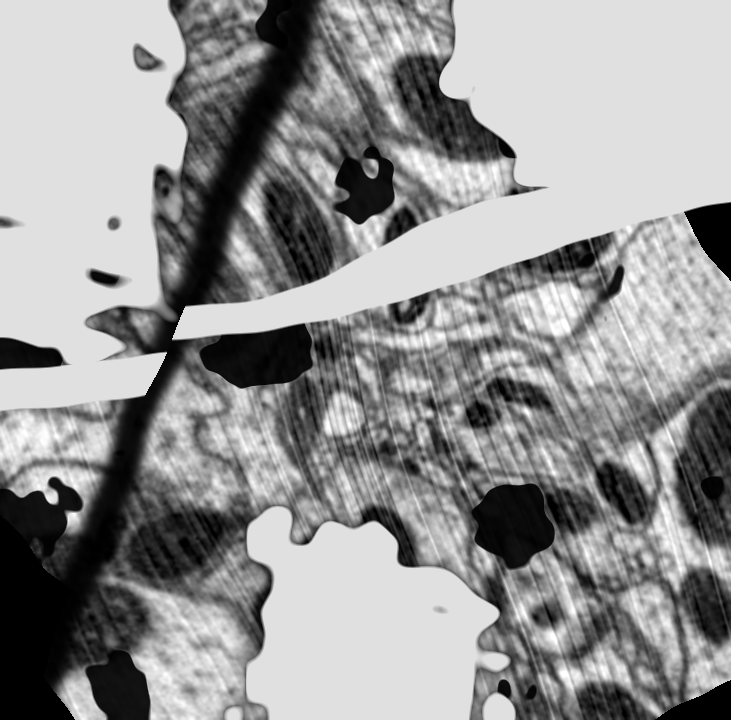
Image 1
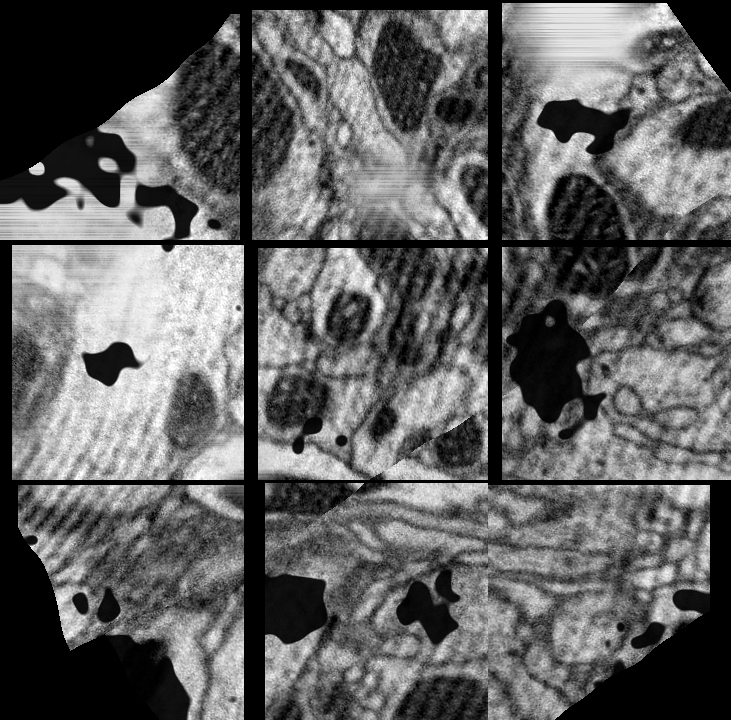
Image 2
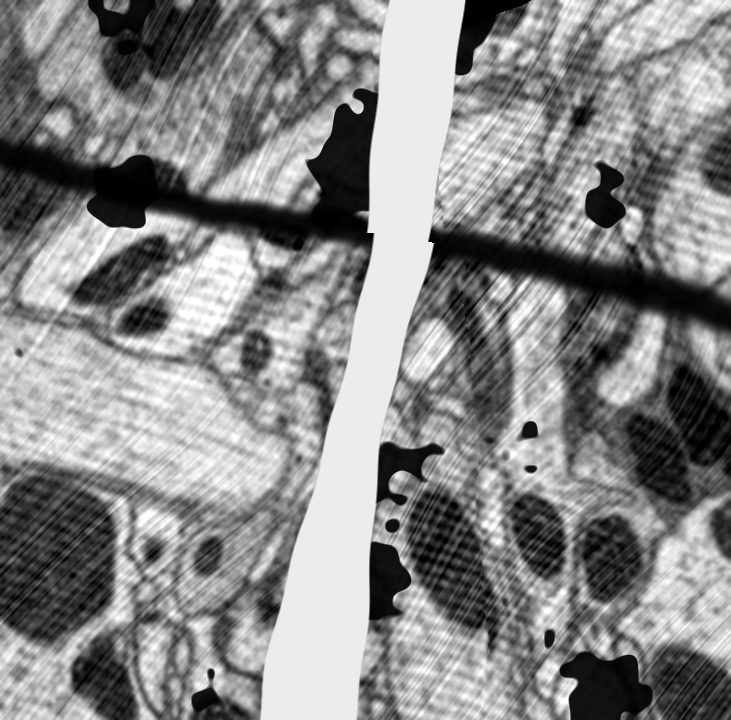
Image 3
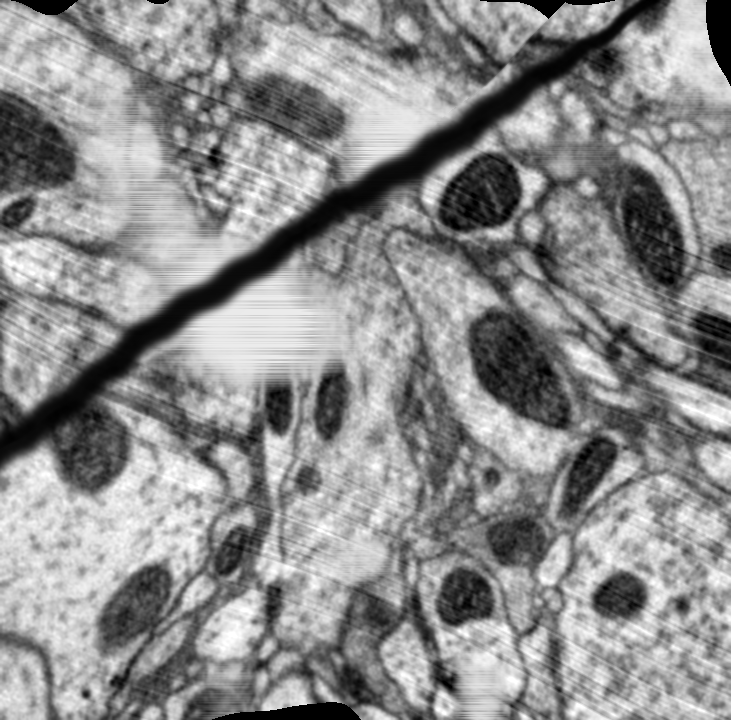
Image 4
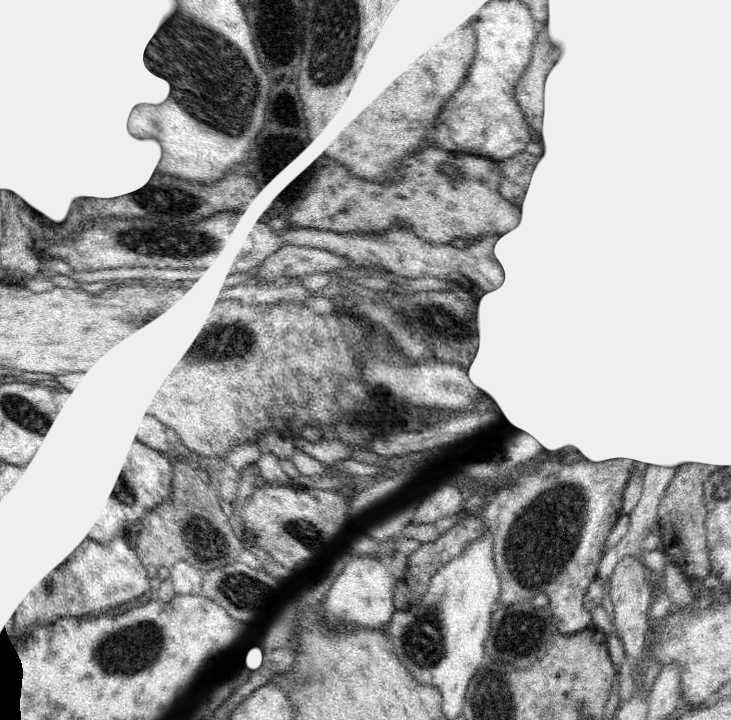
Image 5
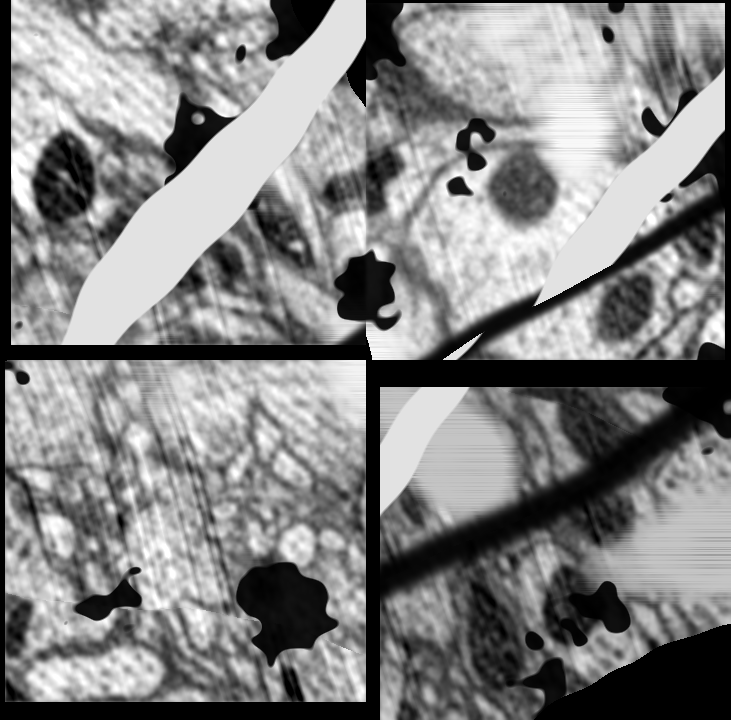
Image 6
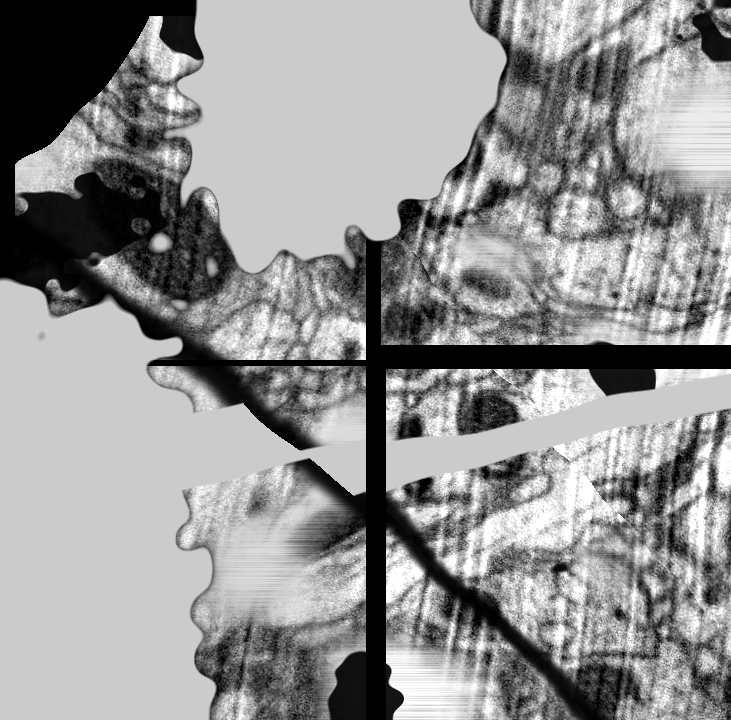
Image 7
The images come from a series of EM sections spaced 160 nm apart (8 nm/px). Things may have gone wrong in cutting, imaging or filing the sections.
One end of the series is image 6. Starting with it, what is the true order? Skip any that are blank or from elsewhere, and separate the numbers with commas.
6, 4, 5, 1, 3, 7, 2

